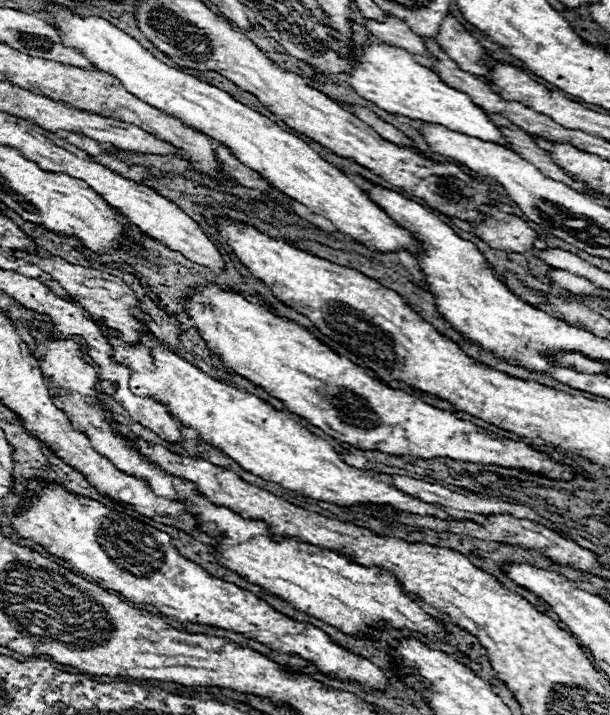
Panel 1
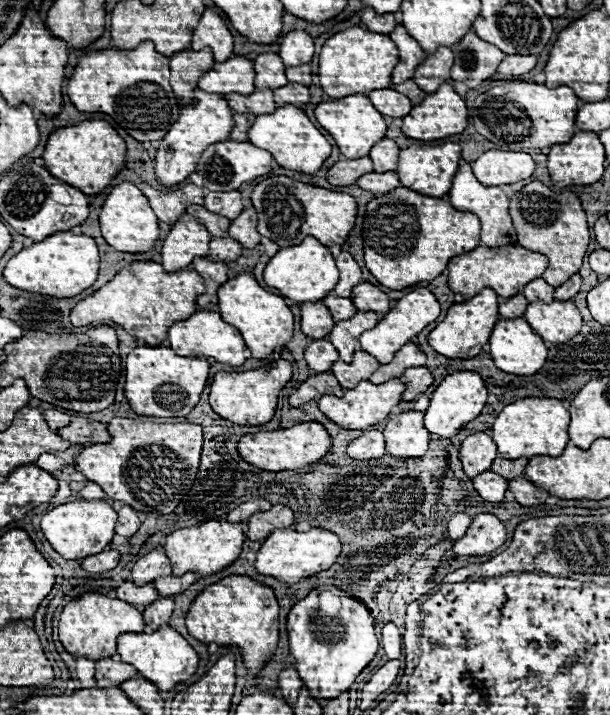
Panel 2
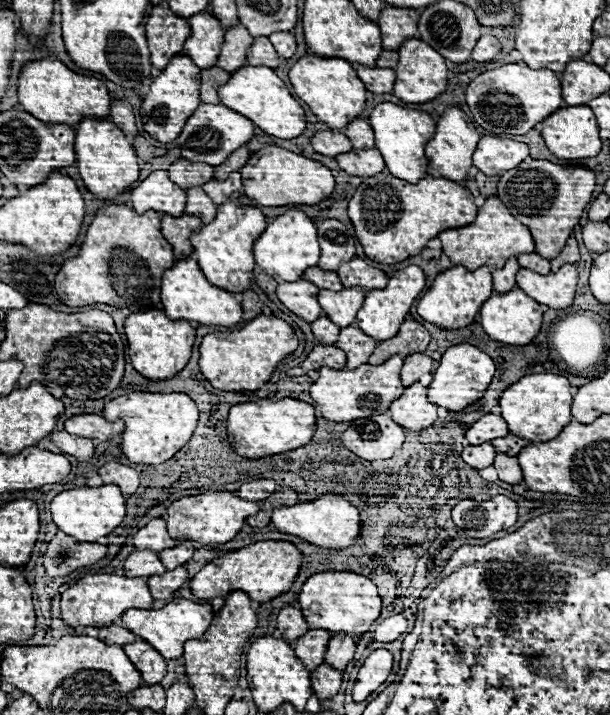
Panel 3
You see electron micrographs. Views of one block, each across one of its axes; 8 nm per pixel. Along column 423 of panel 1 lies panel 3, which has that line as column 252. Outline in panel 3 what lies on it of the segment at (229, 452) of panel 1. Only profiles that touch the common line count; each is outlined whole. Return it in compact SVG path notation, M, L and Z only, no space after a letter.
M206 490L204 494L198 494L198 496L186 496L186 498L174 500L168 506L166 522L168 522L168 532L172 538L196 540L210 546L210 544L230 542L244 526L246 516L252 516L254 512L258 512L258 502L242 500L234 492L226 492L226 490Z

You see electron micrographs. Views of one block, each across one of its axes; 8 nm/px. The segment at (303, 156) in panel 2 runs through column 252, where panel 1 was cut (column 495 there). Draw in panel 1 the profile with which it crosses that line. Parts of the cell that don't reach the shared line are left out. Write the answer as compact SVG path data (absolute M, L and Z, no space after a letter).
M368 42L362 48L358 66L350 74L350 86L364 100L370 100L372 104L386 110L388 114L398 114L398 116L406 116L410 120L420 120L428 124L440 124L444 128L462 132L466 136L508 146L508 140L500 132L500 128L494 126L488 114L480 106L476 106L470 100L470 96L444 84L436 72L418 64L414 56L410 56L406 50L400 50L388 44Z

